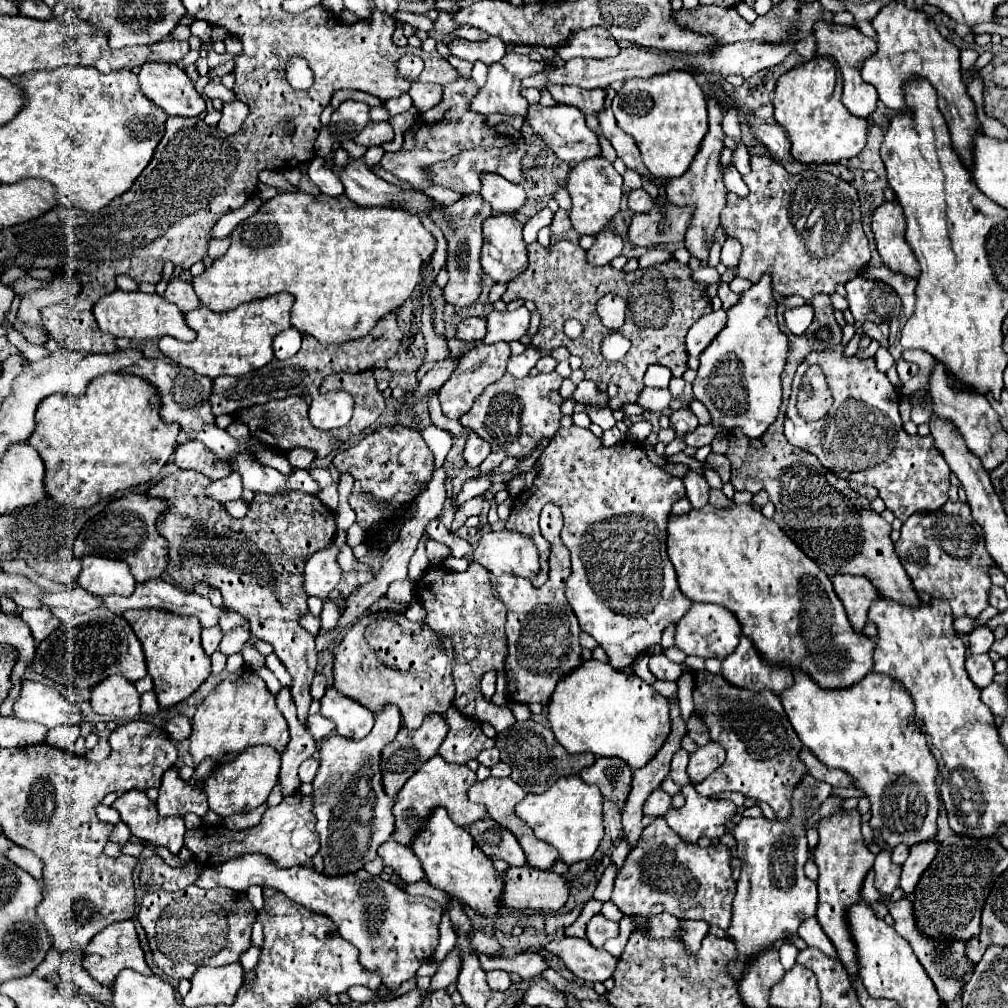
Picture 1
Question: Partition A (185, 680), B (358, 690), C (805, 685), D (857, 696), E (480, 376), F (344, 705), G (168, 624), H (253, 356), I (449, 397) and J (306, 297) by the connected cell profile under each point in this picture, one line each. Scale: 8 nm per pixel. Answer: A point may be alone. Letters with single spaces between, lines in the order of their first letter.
A G
B
C D
E I
F
H
J

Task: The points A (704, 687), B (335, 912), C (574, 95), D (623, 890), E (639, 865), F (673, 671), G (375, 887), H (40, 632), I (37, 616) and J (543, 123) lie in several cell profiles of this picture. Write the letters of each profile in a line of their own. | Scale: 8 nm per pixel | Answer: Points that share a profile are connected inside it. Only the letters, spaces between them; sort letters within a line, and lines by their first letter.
A
B G
C
D E
F
H I
J

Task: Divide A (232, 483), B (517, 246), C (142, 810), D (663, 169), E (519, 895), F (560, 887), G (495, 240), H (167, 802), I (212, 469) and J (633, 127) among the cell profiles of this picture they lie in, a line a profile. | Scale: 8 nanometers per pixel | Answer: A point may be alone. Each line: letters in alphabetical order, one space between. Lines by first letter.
A
B G
C
D J
E F
H
I

